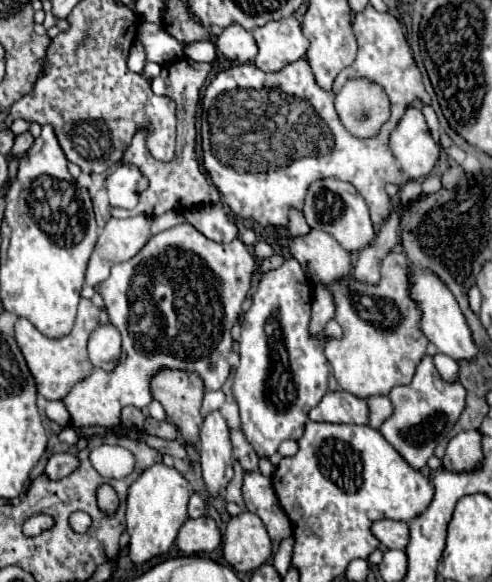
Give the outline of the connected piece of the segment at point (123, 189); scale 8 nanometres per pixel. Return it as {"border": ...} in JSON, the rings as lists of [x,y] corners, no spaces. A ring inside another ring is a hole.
{"border":[[[121,164],[113,174],[107,176],[107,192],[111,206],[117,208],[133,208],[137,206],[139,194],[149,186],[145,182],[145,176],[137,166]]]}

